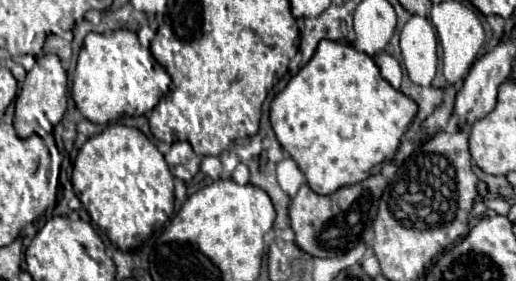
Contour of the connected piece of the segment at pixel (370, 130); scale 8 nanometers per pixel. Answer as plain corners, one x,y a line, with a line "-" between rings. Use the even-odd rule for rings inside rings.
322,39
314,57
288,81
270,103
270,123
284,151
298,163
314,193
330,195
344,185
354,185
370,175
374,165
384,163
400,145
404,131
418,107
404,93
396,91
376,67
374,59
348,43

